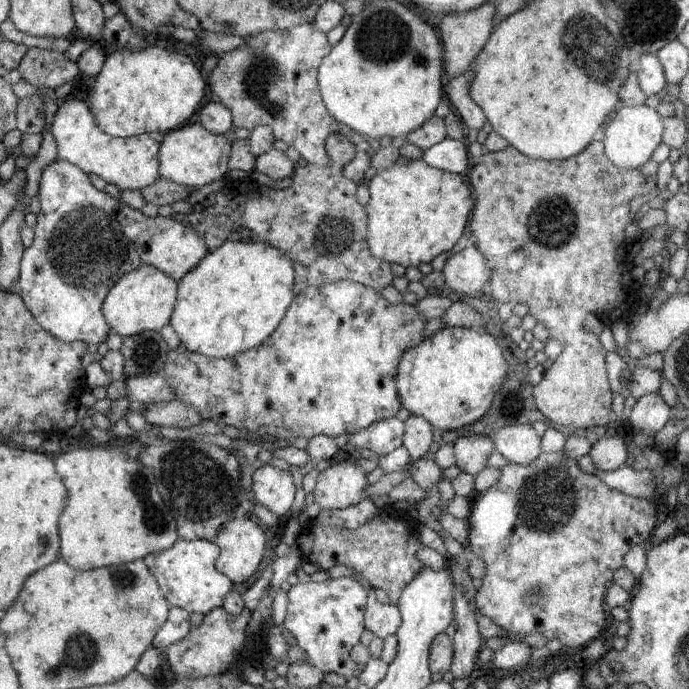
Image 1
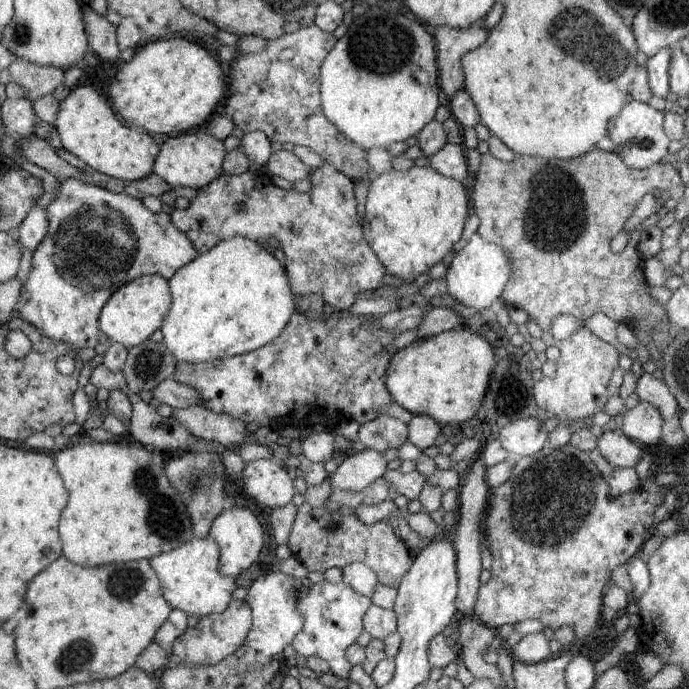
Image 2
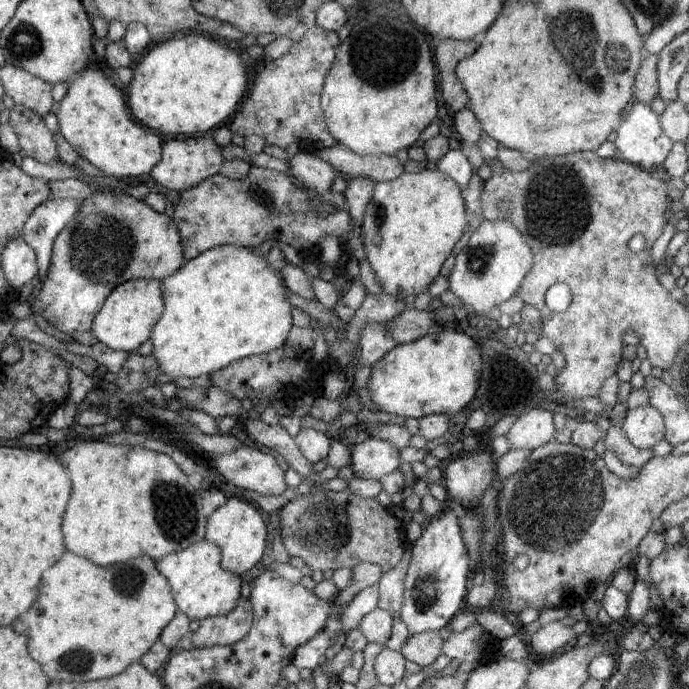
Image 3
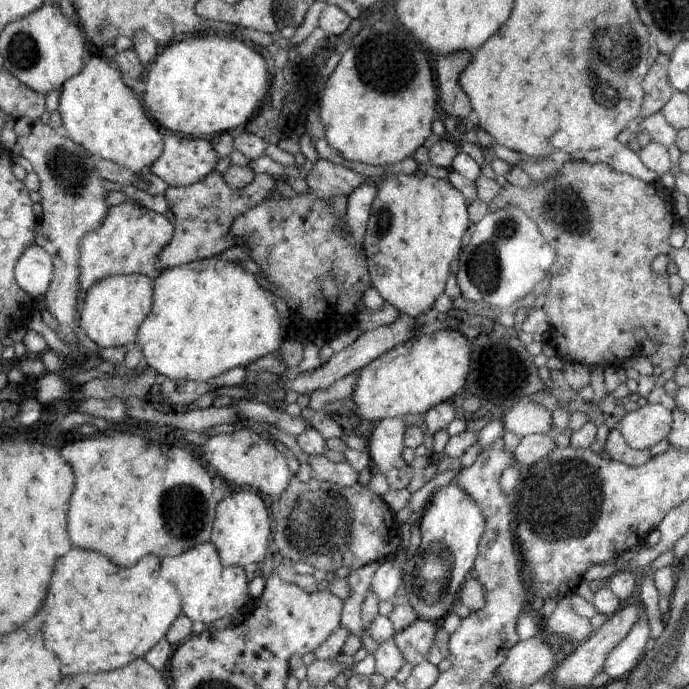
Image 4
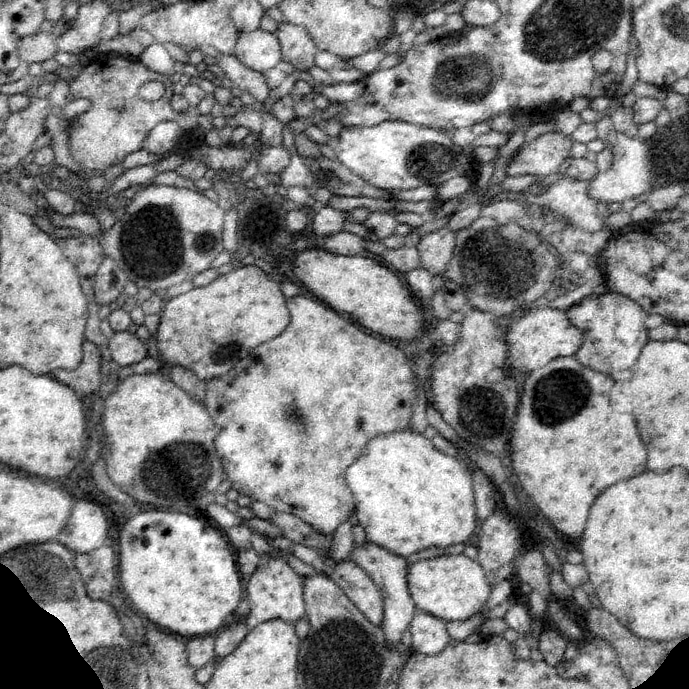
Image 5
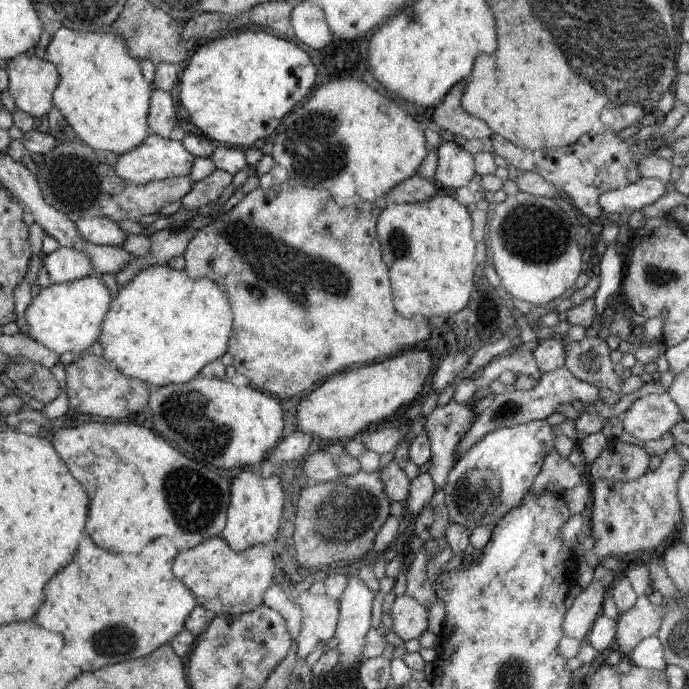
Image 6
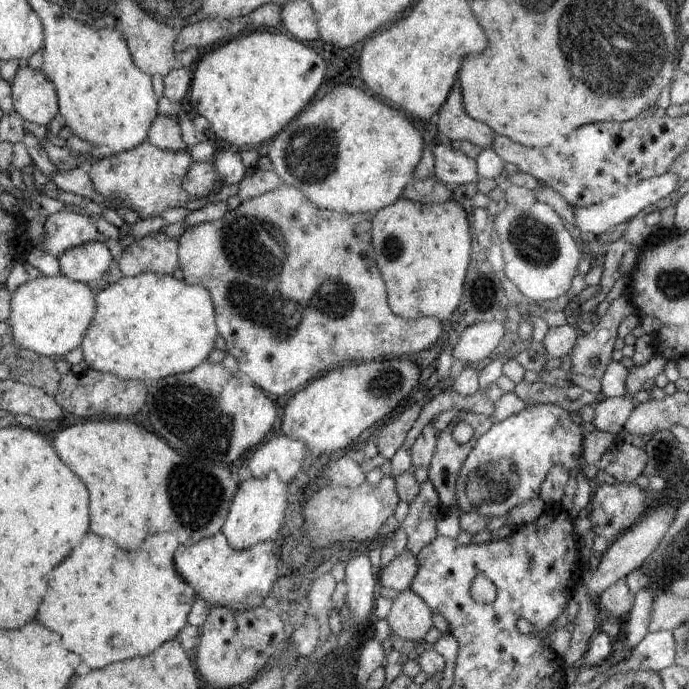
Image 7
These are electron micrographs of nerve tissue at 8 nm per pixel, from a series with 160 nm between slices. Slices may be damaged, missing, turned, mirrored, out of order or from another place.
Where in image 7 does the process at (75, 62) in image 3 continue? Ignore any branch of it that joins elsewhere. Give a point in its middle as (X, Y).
(35, 98)

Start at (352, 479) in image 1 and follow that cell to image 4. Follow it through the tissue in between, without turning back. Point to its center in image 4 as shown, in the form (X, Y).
(385, 449)

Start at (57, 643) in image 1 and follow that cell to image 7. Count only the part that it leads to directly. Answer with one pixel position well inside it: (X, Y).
(109, 605)

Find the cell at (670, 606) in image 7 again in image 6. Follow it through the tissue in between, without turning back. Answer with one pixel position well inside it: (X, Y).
(643, 621)

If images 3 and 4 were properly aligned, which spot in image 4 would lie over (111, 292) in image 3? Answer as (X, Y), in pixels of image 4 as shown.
(111, 292)

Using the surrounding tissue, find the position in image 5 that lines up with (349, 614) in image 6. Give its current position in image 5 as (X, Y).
(574, 202)

